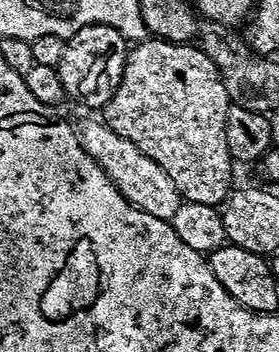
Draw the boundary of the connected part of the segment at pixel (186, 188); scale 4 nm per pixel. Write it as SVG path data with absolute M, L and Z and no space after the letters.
M148 36L128 49L121 84L114 96L101 107L101 118L109 128L113 128L113 132L117 132L117 136L137 144L149 160L165 168L165 176L173 180L180 199L219 206L226 202L233 189L233 159L229 144L225 144L225 116L230 105L232 100L227 95L221 72L206 49L198 50L195 44L168 42Z

